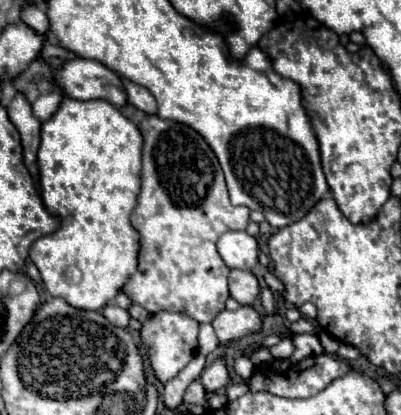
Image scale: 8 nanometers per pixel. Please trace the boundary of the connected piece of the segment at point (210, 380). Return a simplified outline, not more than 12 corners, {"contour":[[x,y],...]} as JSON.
{"contour":[[216,358],[200,376],[206,390],[228,384],[226,358]]}

